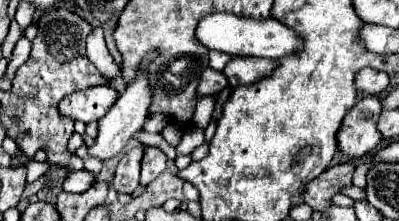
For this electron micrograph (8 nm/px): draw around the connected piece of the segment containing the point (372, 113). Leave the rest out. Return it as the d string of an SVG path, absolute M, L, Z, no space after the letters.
M365 96L347 112L343 126L337 132L337 150L345 158L361 158L381 142L375 126L379 120L379 110L379 98Z

